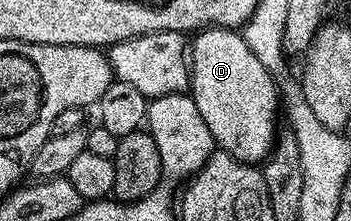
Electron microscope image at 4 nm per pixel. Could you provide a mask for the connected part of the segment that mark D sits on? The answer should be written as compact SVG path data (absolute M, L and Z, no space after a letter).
M209 27L199 30L190 45L190 96L202 111L213 142L234 159L260 163L272 152L278 136L278 85L258 63L237 30Z

